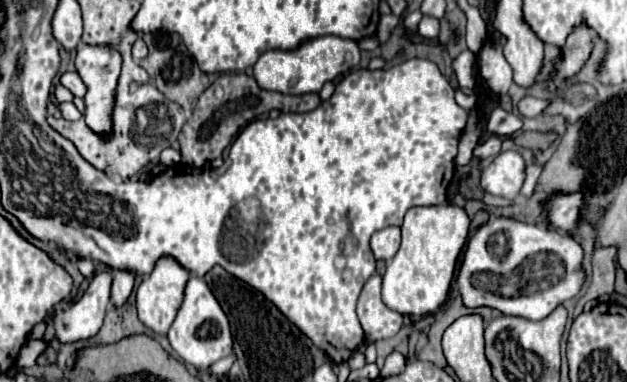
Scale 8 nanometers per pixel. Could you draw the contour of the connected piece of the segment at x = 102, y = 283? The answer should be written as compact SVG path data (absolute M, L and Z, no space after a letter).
M102 265L80 299L68 303L64 309L58 307L52 315L54 339L70 345L94 337L102 327L104 313L110 303L110 283L112 273L106 265Z

